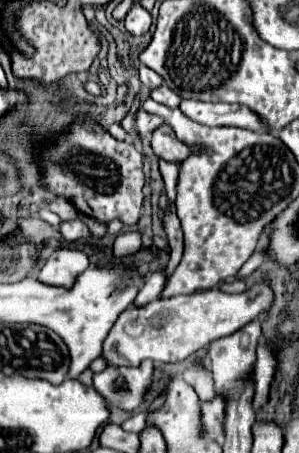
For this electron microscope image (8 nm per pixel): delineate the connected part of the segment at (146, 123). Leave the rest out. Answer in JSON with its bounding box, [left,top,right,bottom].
[136,109,164,135]

